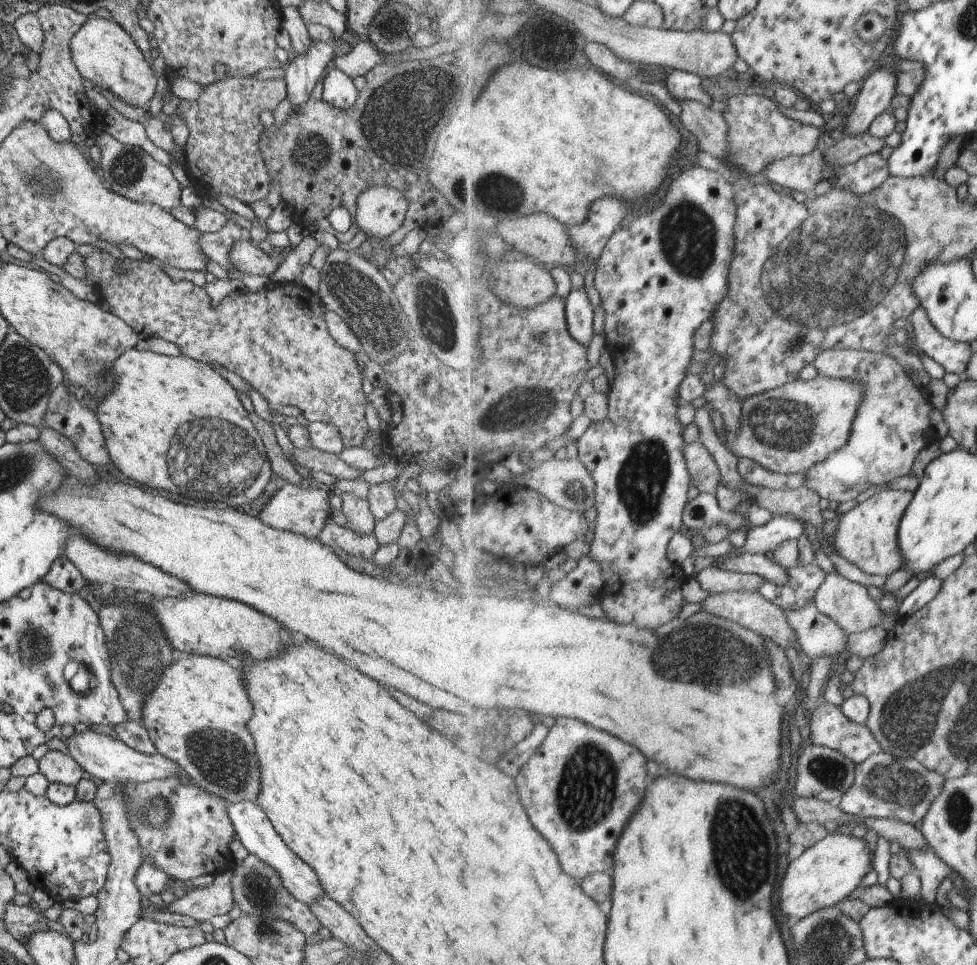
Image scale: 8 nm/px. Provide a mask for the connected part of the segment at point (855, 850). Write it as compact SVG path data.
M839 831L829 833L787 866L780 884L783 892L781 908L785 914L789 914L789 918L800 920L821 909L839 906L859 888L861 880L872 868L872 846L864 837L857 838Z

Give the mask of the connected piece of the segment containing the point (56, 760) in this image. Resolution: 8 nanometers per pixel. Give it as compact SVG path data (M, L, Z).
M48 750L37 761L38 772L49 783L73 785L83 776L81 767L68 755L59 751Z

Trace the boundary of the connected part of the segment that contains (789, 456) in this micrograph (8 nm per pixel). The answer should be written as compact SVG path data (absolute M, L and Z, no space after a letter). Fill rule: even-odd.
M817 374L816 377L797 379L781 388L749 397L742 404L742 430L729 433L723 422L728 447L738 457L744 456L777 474L807 473L811 467L823 463L829 455L848 445L857 413L866 396L866 384L853 379L842 379Z

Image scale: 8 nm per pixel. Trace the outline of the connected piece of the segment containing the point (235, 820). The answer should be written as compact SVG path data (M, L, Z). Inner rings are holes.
M240 800L236 803L227 802L228 817L232 824L234 834L238 836L240 843L248 853L258 856L263 862L273 867L281 879L281 884L289 891L289 894L299 902L312 905L319 897L324 894L317 875L309 868L305 862L297 858L281 837L275 832L273 825L269 822L263 809L250 800Z

